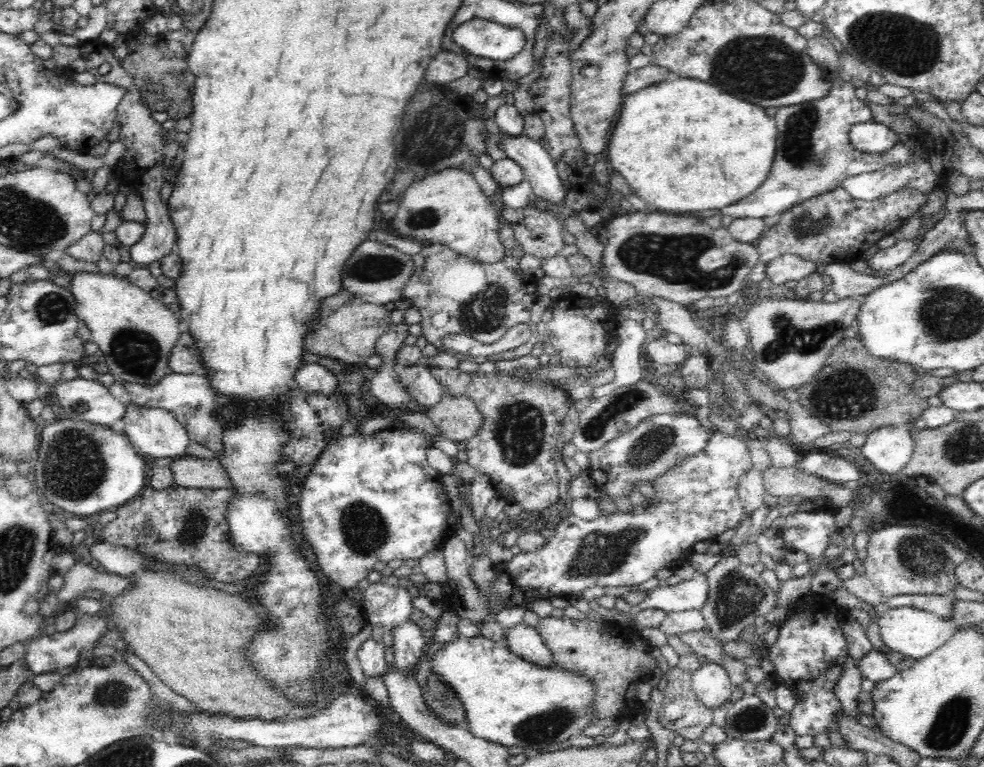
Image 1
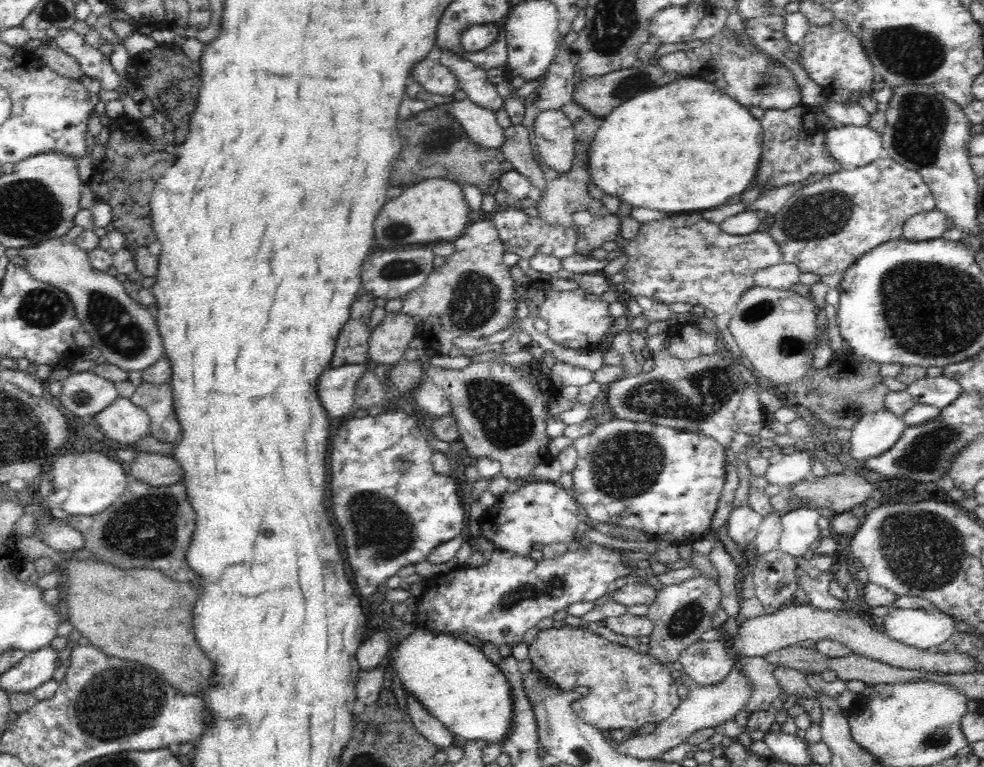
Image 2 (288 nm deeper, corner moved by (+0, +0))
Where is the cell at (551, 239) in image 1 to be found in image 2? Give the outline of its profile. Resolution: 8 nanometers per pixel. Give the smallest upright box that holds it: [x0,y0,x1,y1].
[488,202,578,260]

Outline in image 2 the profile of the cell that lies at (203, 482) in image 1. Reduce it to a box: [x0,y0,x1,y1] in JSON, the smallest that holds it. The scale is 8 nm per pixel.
[128,454,186,486]

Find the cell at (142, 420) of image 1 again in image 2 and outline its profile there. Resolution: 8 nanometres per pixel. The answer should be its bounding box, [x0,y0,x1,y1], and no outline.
[94,398,150,448]

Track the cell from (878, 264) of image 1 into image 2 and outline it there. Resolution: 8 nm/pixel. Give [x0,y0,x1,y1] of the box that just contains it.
[902,208,950,242]

